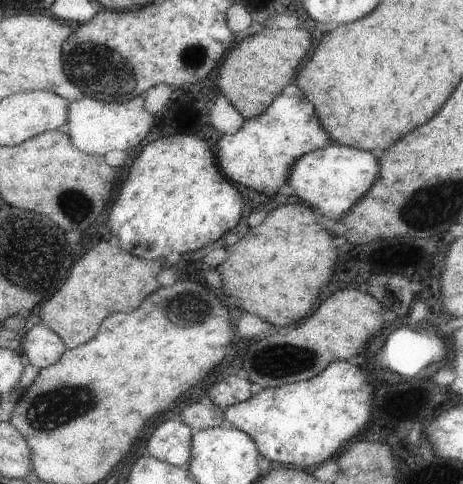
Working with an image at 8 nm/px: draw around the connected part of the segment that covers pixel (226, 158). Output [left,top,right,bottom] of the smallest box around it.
[217,95,333,196]

